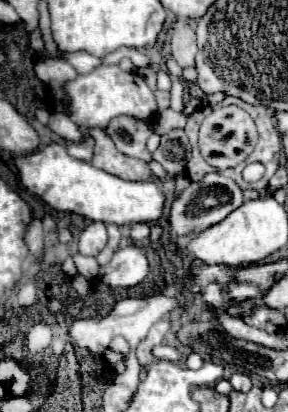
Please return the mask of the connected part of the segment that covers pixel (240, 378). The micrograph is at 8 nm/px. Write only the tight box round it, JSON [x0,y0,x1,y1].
[230,373,252,393]

